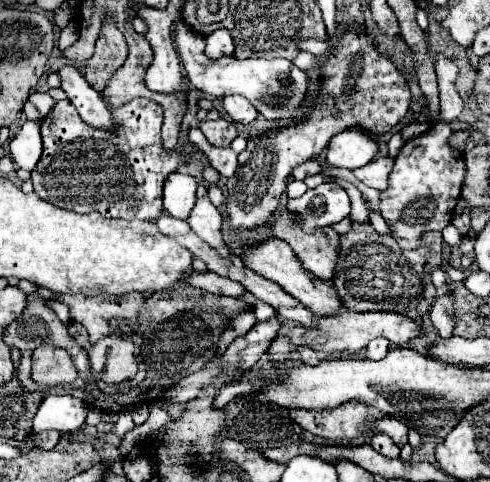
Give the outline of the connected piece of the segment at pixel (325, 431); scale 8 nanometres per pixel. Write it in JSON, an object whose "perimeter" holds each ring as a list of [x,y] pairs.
{"perimeter":[[[347,402],[335,410],[291,410],[291,418],[307,432],[331,442],[349,442],[357,438],[369,422],[369,408],[361,402]]]}

